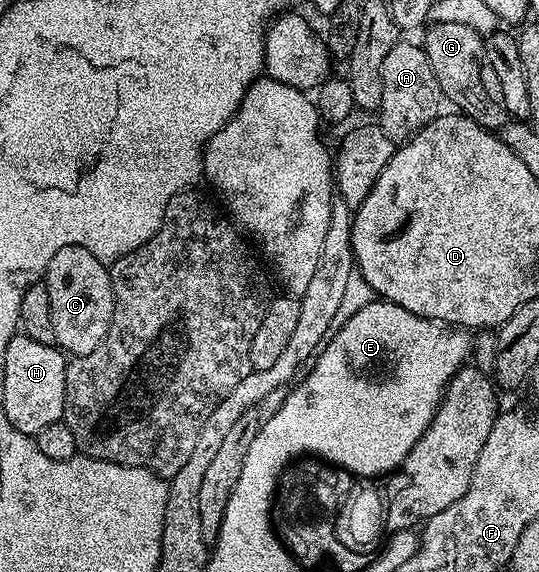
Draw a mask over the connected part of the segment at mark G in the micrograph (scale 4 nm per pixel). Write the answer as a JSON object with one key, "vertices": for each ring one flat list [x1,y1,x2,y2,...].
{"vertices":[[431,22,426,27,427,35,421,38,425,56,429,56,429,64,433,68,433,76,437,76,440,95,452,102,454,109,460,114,472,118,479,126,498,132,507,125,509,115,502,101,496,100,487,91,483,83,485,78,485,38,477,33,469,24,441,24]]}

